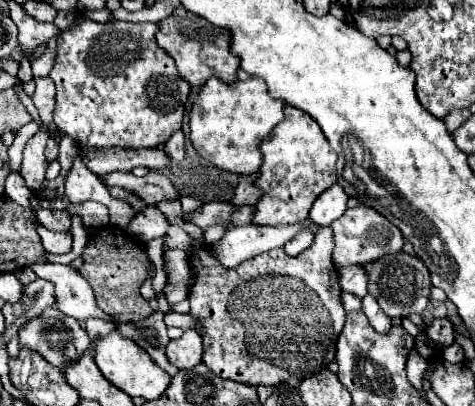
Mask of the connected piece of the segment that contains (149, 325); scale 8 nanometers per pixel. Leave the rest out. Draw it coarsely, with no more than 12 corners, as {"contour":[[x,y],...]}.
{"contour":[[161,311],[117,331],[145,349],[169,375],[179,371],[165,359],[167,327]]}

